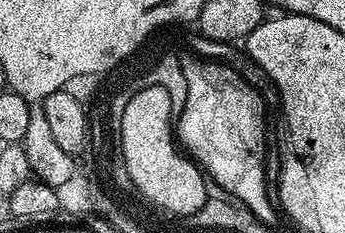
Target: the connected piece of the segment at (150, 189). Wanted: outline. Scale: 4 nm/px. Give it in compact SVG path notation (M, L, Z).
M147 86L128 101L123 113L120 142L127 172L142 199L150 198L155 205L178 216L192 215L203 208L211 190L206 175L192 157L180 158L177 155L179 146L175 141L172 100L163 88Z

